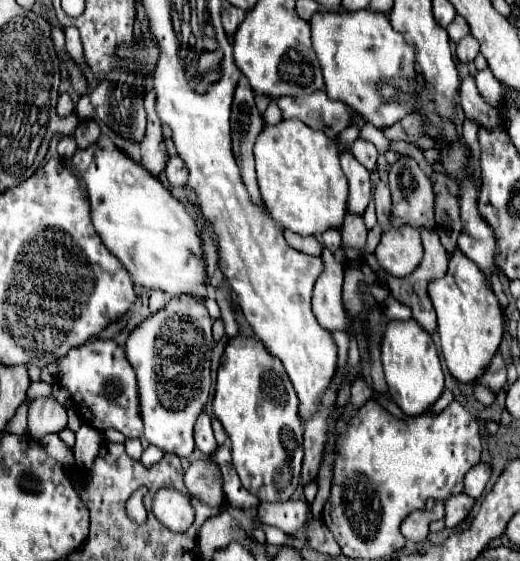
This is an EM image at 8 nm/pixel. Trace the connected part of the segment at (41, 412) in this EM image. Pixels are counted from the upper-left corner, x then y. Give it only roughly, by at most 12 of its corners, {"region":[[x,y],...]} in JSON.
{"region":[[55,398],[29,404],[29,434],[41,438],[67,426]]}

